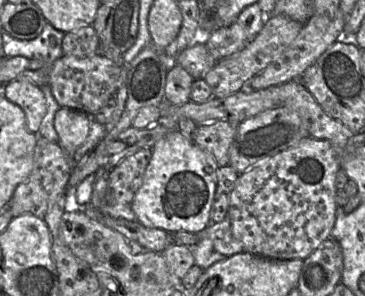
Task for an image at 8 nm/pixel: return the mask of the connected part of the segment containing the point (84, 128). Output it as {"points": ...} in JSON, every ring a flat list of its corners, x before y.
{"points":[[61,107,54,116,54,128,59,137,62,149,74,161,75,153,86,140,90,130,91,116,88,114]]}

